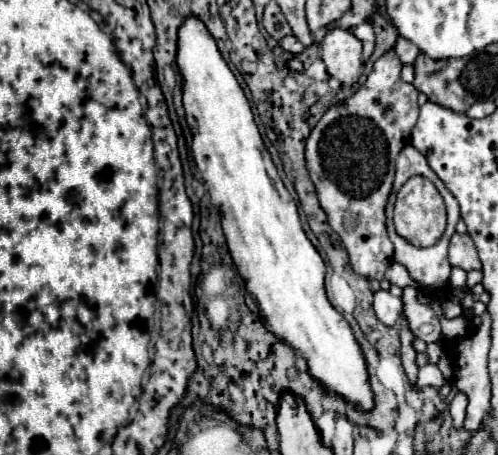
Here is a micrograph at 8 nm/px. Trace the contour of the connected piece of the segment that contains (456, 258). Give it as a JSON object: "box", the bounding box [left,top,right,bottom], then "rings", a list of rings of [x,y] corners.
{"box":[448,233,482,271],"rings":[[[454,233],[448,245],[448,257],[450,257],[450,265],[452,267],[462,267],[464,271],[472,271],[472,269],[482,269],[476,247],[470,239],[468,233],[460,235]]]}

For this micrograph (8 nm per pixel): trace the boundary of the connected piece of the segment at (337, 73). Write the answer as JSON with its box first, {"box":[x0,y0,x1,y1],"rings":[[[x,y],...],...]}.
{"box":[322,29,362,87],"rings":[[[346,29],[326,33],[322,45],[322,61],[330,77],[336,77],[344,87],[352,87],[362,75],[362,43]]]}

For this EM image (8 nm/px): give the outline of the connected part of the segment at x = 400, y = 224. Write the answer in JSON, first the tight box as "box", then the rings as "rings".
{"box":[394,177,446,247],"rings":[[[410,177],[404,183],[404,187],[398,191],[398,197],[396,197],[394,225],[398,235],[402,235],[416,247],[434,245],[442,237],[446,229],[446,209],[444,209],[442,195],[432,185],[432,181],[428,181],[426,177]]]}

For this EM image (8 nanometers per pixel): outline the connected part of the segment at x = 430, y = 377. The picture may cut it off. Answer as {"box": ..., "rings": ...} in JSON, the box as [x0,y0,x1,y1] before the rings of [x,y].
{"box":[418,367,445,387],"rings":[[[420,367],[418,371],[418,387],[426,387],[426,385],[432,385],[432,387],[441,387],[445,383],[444,375],[440,373],[438,367]]]}

